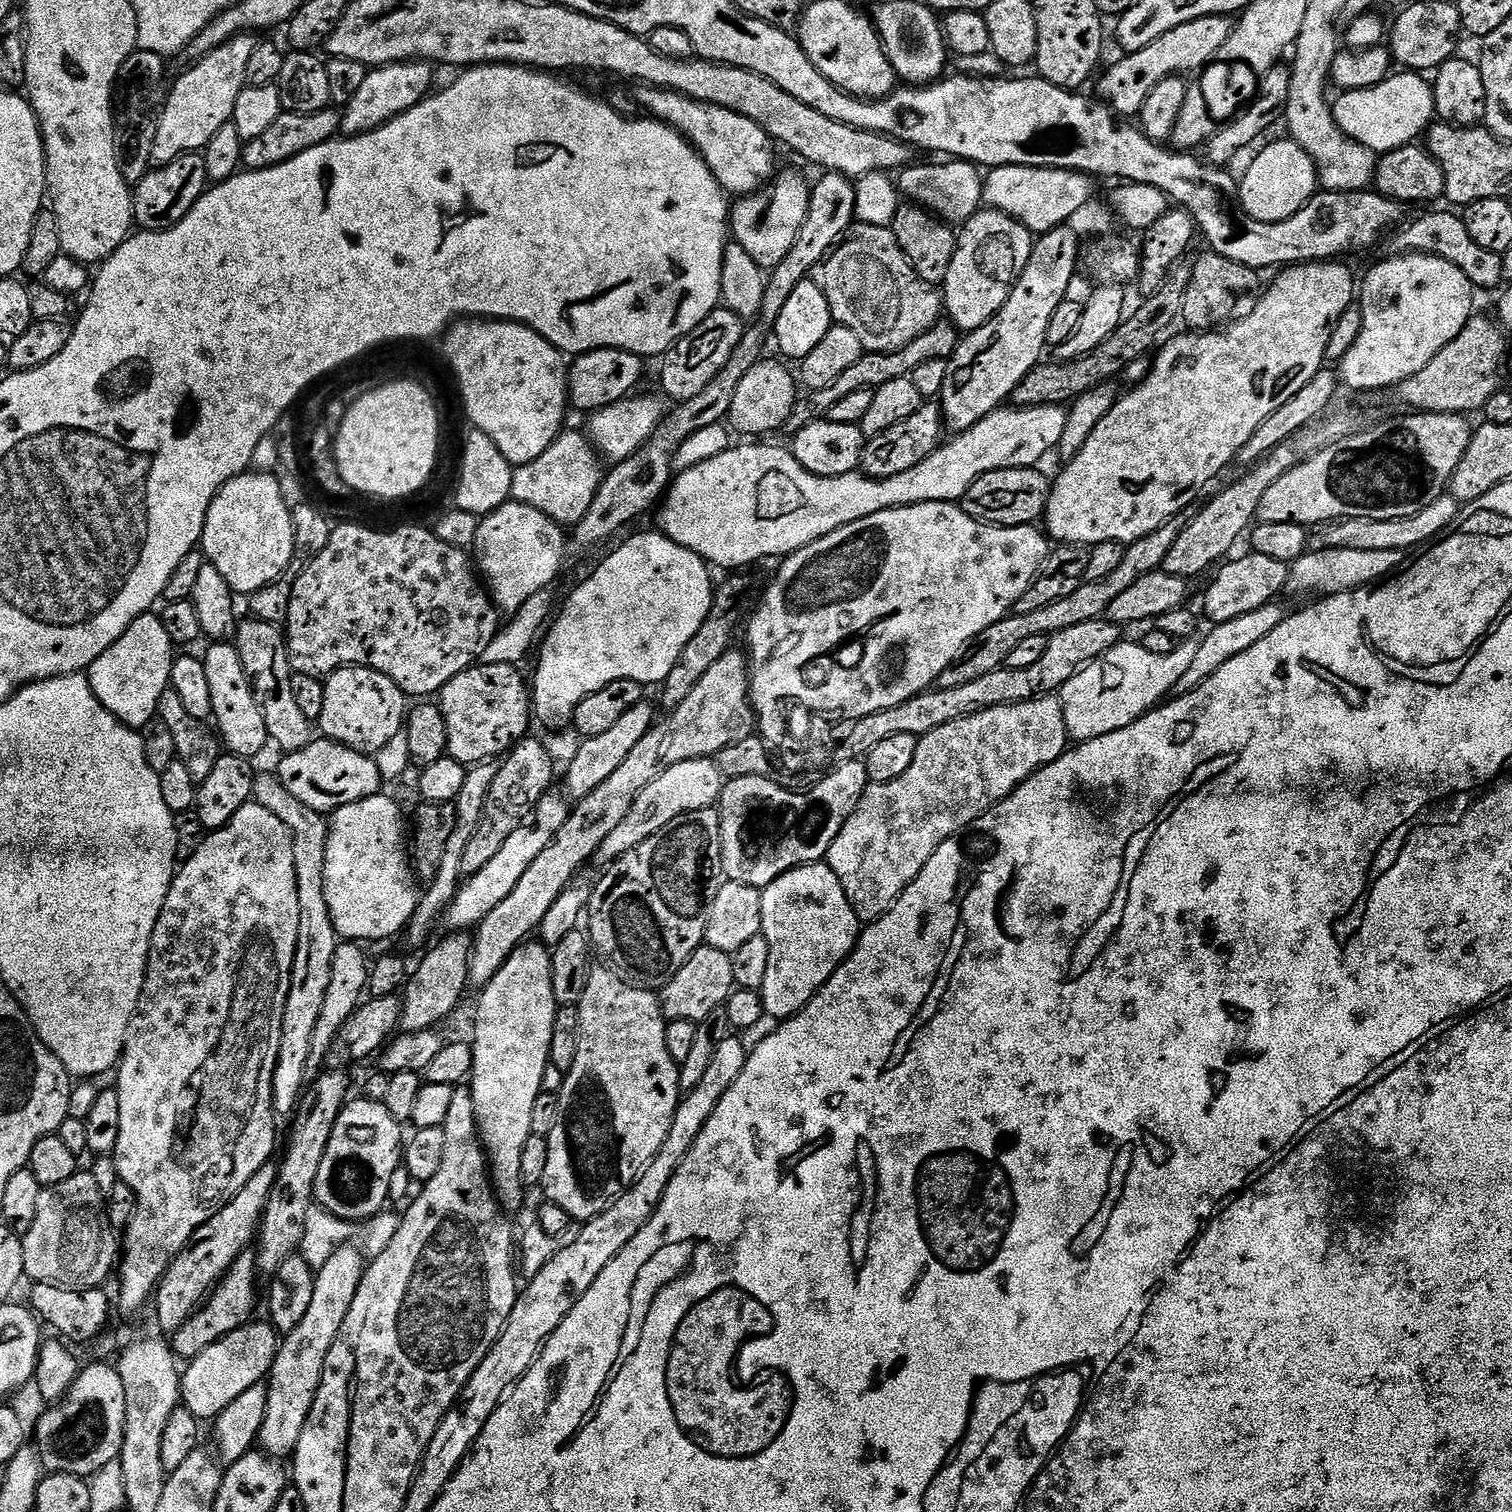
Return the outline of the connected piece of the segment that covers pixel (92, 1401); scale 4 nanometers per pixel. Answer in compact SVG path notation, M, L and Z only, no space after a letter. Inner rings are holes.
M108 1362L100 1363L104 1364L81 1367L67 1394L45 1407L48 1409L41 1414L36 1428L34 1424L34 1447L45 1473L61 1472L91 1478L106 1466L106 1462L119 1460L126 1430L126 1386L122 1386L119 1371L113 1365L111 1368Z

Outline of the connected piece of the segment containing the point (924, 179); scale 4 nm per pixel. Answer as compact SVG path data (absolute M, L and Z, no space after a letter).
M953 159L944 163L948 164L913 163L899 173L898 188L911 203L927 208L949 225L963 226L973 214L981 211L984 198L982 172L966 160Z

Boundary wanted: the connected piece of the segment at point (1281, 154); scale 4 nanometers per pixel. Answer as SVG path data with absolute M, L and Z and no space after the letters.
M1291 139L1276 140L1273 144L1268 144L1252 160L1252 165L1244 172L1244 177L1239 177L1240 205L1246 210L1250 218L1258 222L1282 222L1302 206L1311 196L1315 196L1318 191L1318 181L1316 178L1316 167L1314 162L1307 158L1292 160L1294 144Z

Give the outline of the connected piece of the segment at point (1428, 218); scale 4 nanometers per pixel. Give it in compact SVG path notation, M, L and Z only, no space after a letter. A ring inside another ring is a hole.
M1428 212L1425 216L1416 216L1412 221L1401 223L1395 229L1396 237L1392 240L1391 251L1396 254L1411 254L1421 252L1427 256L1446 258L1446 262L1454 262L1466 278L1477 288L1499 289L1505 283L1504 257L1494 250L1485 250L1478 246L1474 238L1466 230L1463 219L1452 212ZM1500 284L1500 285L1499 285Z

